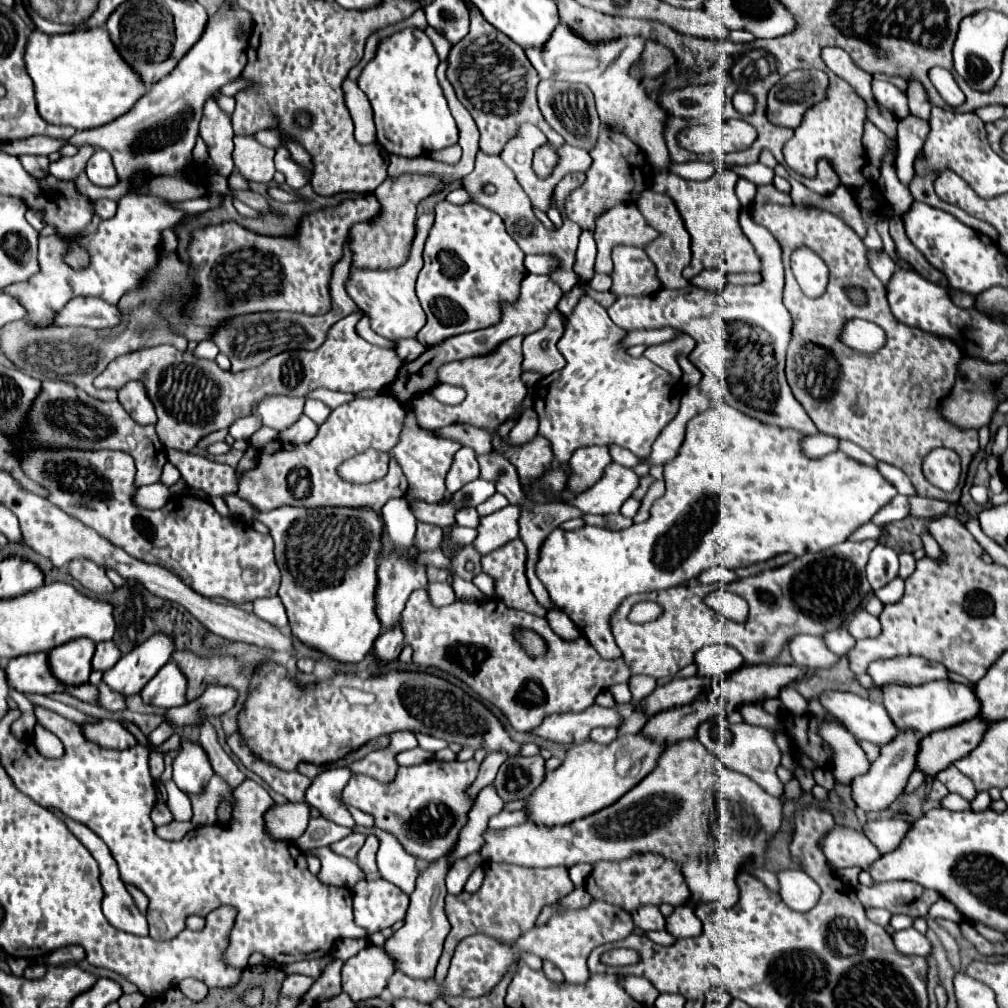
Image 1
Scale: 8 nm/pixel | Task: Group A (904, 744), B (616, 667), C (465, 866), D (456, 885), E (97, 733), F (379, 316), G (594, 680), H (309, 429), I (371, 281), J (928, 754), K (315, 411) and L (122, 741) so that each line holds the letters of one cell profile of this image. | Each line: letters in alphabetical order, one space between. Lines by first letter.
A
B G
C D
E L
F I
H
J
K

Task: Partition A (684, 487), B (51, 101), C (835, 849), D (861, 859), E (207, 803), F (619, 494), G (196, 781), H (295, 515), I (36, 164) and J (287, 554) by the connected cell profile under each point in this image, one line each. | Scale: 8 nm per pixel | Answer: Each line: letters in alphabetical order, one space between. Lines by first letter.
A
B
C D
E
F
G
H J
I

